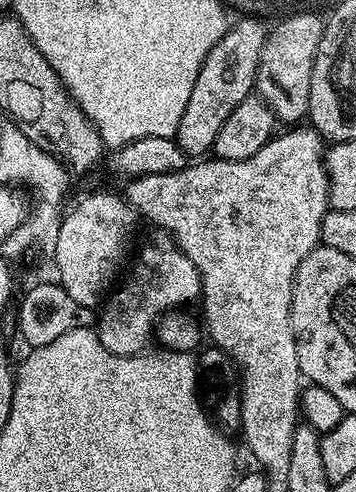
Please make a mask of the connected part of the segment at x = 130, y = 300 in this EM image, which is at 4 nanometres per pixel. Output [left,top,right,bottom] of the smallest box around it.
[95,233,201,355]

